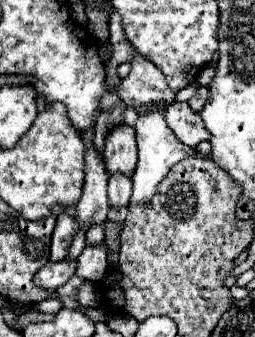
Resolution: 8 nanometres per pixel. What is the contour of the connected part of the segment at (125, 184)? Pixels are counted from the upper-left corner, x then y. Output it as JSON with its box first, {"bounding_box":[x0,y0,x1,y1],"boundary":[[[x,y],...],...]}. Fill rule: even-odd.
{"bounding_box":[109,174,133,208],"boundary":[[[113,174],[109,178],[109,204],[111,208],[123,208],[129,204],[133,192],[133,180],[123,174]]]}

